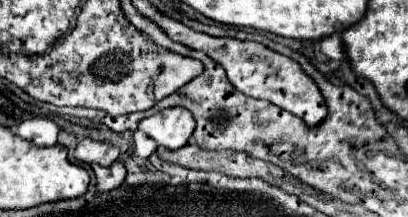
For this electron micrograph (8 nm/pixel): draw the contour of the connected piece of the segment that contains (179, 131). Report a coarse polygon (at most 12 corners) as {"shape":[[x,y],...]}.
{"shape":[[170,107],[138,129],[174,151],[190,141],[196,121]]}

